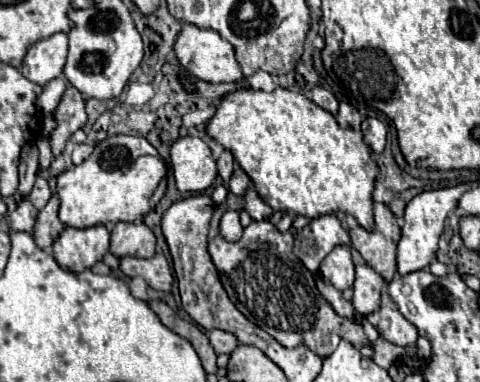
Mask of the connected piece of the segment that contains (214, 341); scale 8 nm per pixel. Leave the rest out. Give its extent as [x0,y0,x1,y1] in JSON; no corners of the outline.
[208,330,240,354]

